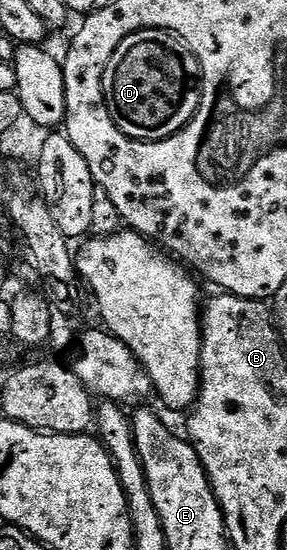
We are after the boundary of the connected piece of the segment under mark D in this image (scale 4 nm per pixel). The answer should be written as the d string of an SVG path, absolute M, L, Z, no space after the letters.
M158 27L147 29L146 31L136 31L128 35L119 45L119 49L115 49L111 61L107 61L105 72L99 78L103 85L103 93L105 94L105 108L111 113L117 128L127 137L139 139L147 143L157 143L161 139L170 139L172 135L178 135L191 122L193 115L201 104L201 63L197 60L197 56L193 54L192 49L181 38L174 35L171 31L161 31Z

